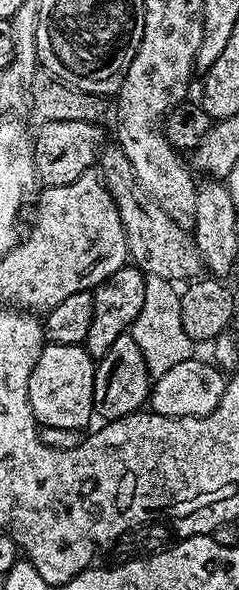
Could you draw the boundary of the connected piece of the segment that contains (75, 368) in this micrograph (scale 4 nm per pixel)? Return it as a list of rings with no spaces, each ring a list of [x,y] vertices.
[[[47,343],[37,357],[37,365],[33,365],[33,373],[29,377],[29,405],[33,409],[33,417],[40,428],[84,430],[90,419],[93,419],[93,381],[95,380],[96,360],[92,359],[86,347],[82,345],[57,345]]]

